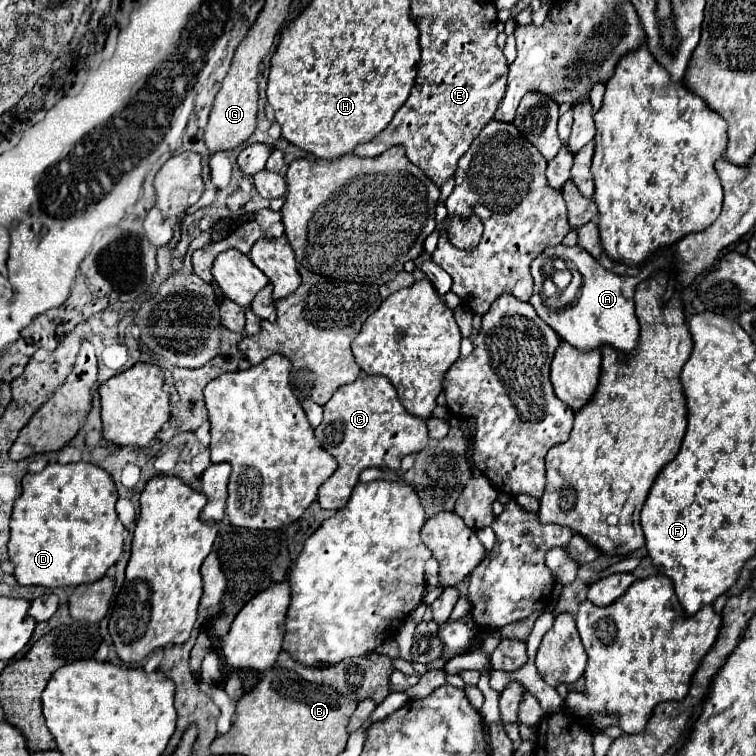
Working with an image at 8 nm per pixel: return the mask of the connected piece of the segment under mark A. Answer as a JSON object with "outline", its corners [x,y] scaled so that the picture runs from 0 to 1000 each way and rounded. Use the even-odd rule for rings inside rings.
{"outline":[[[745,323],[734,325],[734,328],[724,328],[718,336],[713,336],[702,349],[702,362],[708,370],[708,378],[705,378],[700,402],[708,407],[710,418],[739,442],[742,450],[753,452],[766,466],[782,466],[792,458],[808,458],[811,463],[819,463],[827,468],[835,468],[840,463],[843,450],[845,450],[845,429],[843,429],[840,410],[837,410],[837,386],[840,386],[840,378],[845,376],[845,368],[811,362],[811,360],[800,357],[787,341],[782,341],[782,336],[776,336],[771,328],[766,328],[766,325],[753,328]],[[724,341],[745,341],[750,349],[758,349],[758,354],[763,354],[771,365],[766,397],[761,397],[747,410],[726,410],[718,402],[716,378],[721,370],[718,349]]]}

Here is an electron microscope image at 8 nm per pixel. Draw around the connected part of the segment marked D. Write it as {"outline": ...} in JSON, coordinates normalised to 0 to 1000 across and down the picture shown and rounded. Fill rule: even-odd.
{"outline":[[[102,611],[102,614],[62,614],[57,624],[52,627],[33,627],[28,635],[28,656],[17,667],[17,680],[15,680],[15,714],[12,714],[12,735],[15,743],[20,746],[20,765],[30,775],[62,775],[62,778],[78,778],[78,775],[104,775],[104,772],[118,772],[128,770],[131,765],[139,762],[142,751],[149,749],[163,730],[163,693],[155,685],[152,677],[152,664],[155,664],[155,648],[149,640],[149,632],[131,616],[118,614],[118,611]]]}

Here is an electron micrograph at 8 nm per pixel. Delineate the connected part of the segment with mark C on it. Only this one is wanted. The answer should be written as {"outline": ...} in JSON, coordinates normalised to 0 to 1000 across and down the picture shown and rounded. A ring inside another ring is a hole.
{"outline":[[[478,497],[470,505],[451,511],[427,540],[430,550],[417,566],[417,579],[425,585],[427,595],[448,611],[443,627],[422,646],[419,664],[430,675],[448,675],[459,667],[464,648],[483,619],[528,622],[528,614],[538,601],[557,598],[567,585],[565,558],[544,550],[533,540],[522,513],[507,497]]]}

